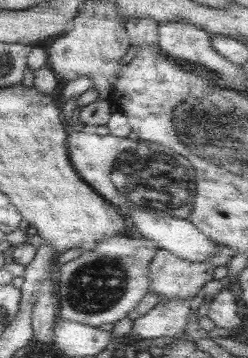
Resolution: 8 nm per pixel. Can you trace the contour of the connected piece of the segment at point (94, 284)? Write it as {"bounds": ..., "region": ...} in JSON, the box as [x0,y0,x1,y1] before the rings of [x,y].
{"bounds":[55,235,157,328],"region":[[[117,235],[98,241],[95,249],[60,266],[55,270],[58,317],[95,328],[123,319],[150,292],[149,262],[157,248],[144,237]]]}

